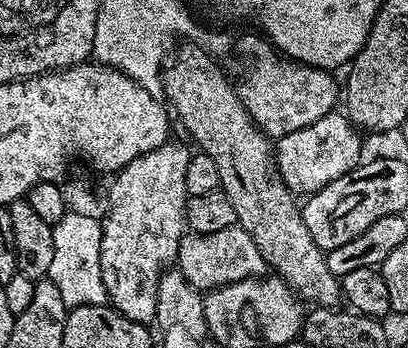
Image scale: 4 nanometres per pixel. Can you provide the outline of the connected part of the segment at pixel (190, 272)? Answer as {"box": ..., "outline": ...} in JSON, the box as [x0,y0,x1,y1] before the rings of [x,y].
{"box":[176,225,266,293],"outline":[[[239,225],[218,229],[209,235],[185,234],[176,254],[176,263],[178,270],[186,277],[186,281],[201,293],[243,279],[255,279],[263,276],[266,271],[262,253],[258,253],[258,245],[250,241],[250,233],[243,231]]]}

